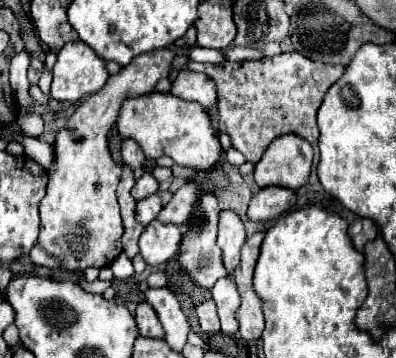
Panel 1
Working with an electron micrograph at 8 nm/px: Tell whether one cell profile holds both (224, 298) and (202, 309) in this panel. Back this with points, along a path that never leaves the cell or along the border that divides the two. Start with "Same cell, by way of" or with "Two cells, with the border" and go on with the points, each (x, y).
Two cells, with the border (212, 299), (215, 301), (215, 304), (217, 305), (218, 317), (220, 320), (220, 333)

